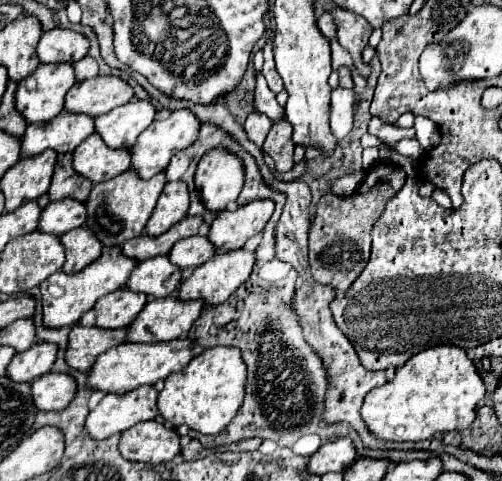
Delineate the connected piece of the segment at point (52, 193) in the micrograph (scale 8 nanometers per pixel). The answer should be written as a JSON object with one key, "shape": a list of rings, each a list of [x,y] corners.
{"shape":[[[71,154],[57,156],[51,188],[49,188],[49,200],[63,200],[63,198],[73,198],[79,202],[85,202],[89,192],[91,192],[89,180],[81,180],[77,172],[73,172],[71,166]]]}

